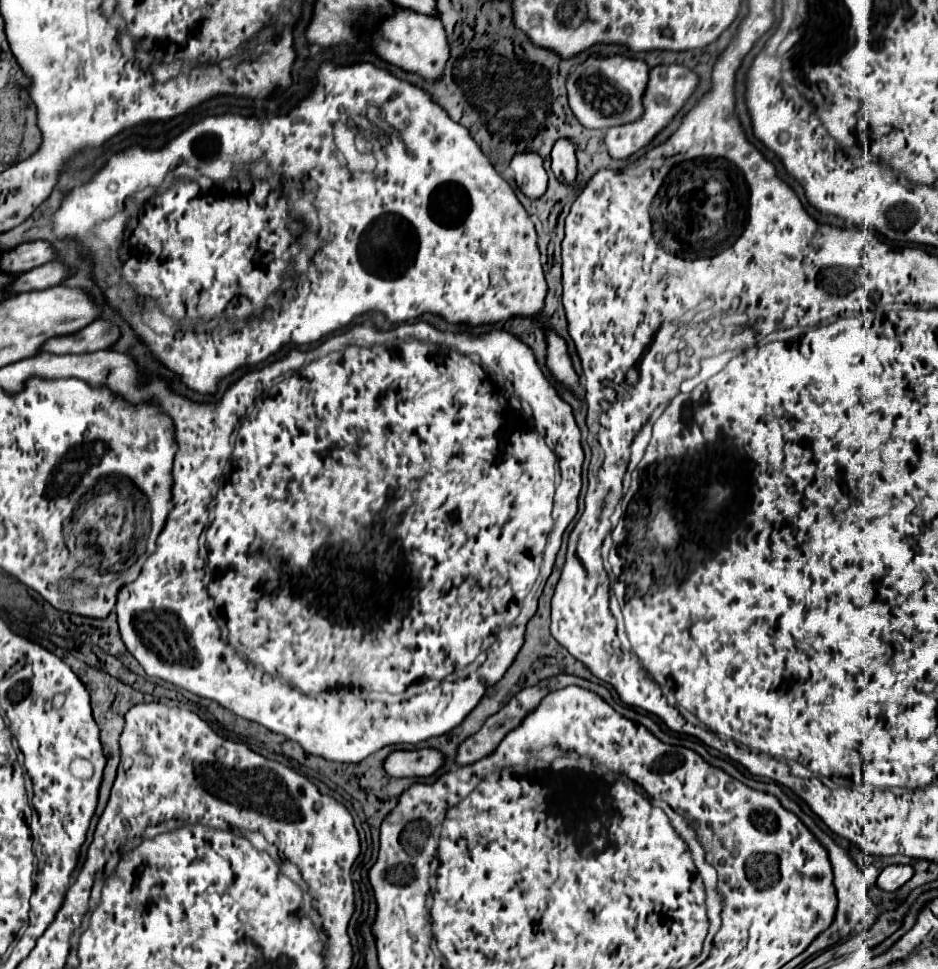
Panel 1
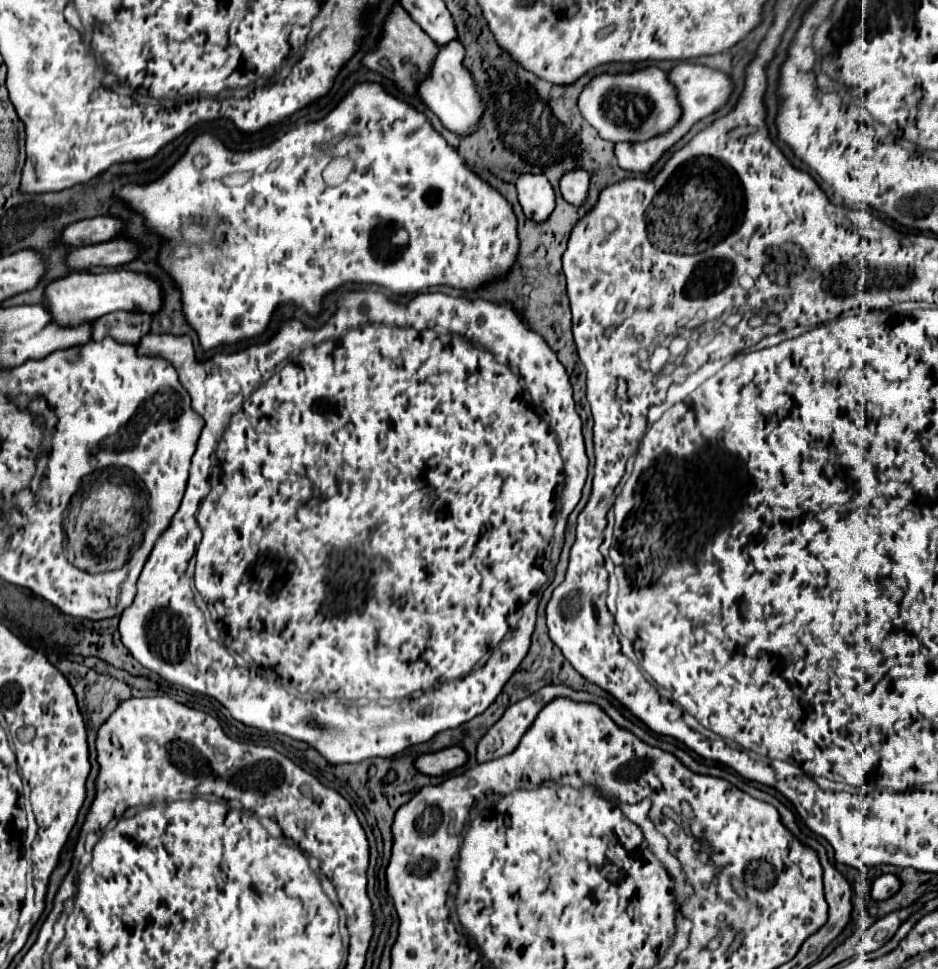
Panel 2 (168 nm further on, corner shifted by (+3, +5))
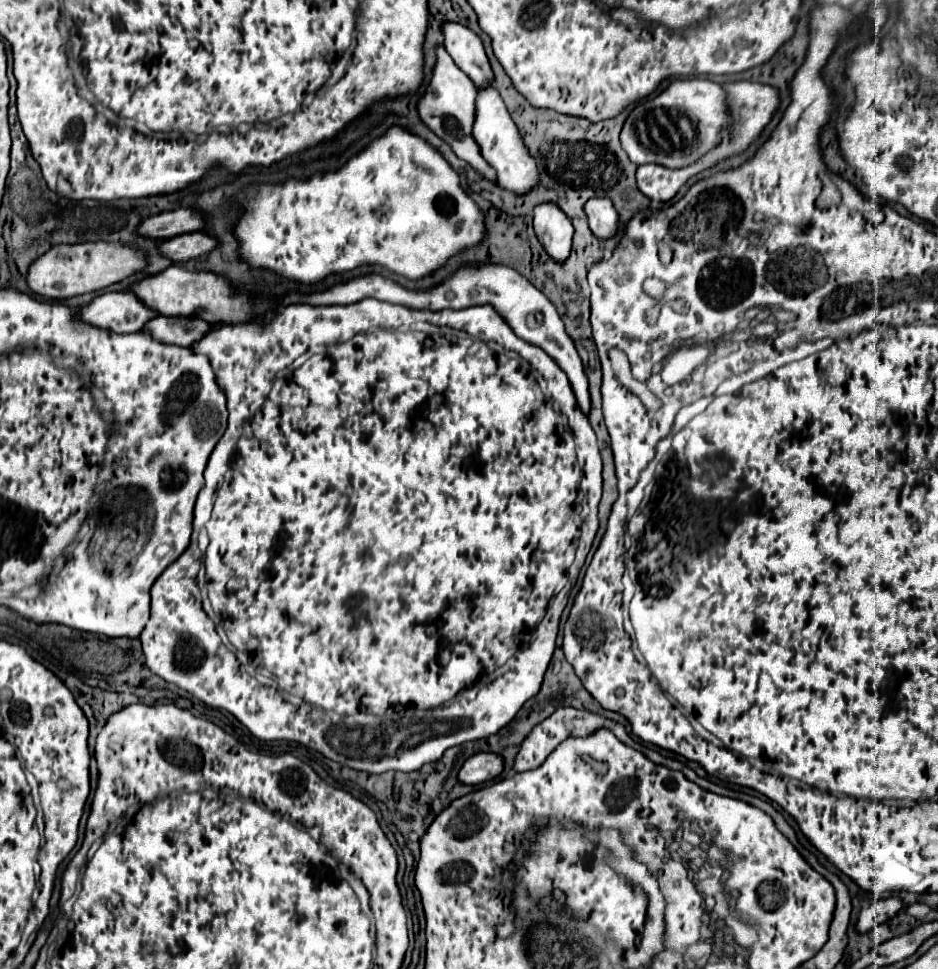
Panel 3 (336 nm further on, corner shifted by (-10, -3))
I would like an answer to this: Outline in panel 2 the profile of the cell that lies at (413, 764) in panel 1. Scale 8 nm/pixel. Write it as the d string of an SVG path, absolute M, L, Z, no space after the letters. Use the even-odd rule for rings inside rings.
M446 747L432 755L422 755L416 759L416 769L426 775L444 775L468 761L468 753L462 747Z

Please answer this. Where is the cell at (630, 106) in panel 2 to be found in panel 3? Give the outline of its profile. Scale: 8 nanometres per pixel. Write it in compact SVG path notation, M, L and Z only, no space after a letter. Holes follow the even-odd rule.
M677 79L657 97L643 99L633 107L621 129L621 147L637 165L689 165L717 145L719 129L727 119L729 109L719 83L709 79Z

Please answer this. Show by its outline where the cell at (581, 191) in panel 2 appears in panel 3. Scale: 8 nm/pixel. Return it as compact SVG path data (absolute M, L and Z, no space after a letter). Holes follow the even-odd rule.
M591 197L583 209L589 219L589 227L597 237L607 239L615 235L619 215L609 197Z

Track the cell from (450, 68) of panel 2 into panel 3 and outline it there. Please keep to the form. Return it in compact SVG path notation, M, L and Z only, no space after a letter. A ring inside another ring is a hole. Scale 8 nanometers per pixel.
M485 85L477 89L475 99L475 119L473 119L473 139L479 145L479 151L483 159L495 169L497 181L501 187L513 191L513 193L527 193L537 183L537 165L533 157L523 149L523 141L519 137L519 131L509 117L497 89L493 85Z

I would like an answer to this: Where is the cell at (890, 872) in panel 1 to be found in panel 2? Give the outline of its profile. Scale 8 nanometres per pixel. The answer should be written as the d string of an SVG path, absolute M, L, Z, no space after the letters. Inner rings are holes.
M882 875L872 883L872 897L876 901L886 901L892 895L896 895L900 889L900 881L894 875Z

